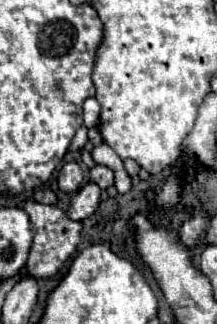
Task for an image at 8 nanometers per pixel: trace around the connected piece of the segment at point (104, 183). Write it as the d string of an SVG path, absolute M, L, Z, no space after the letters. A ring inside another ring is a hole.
M95 165L91 171L89 171L89 181L91 183L97 183L101 189L107 189L113 185L113 171L103 167L103 165Z

